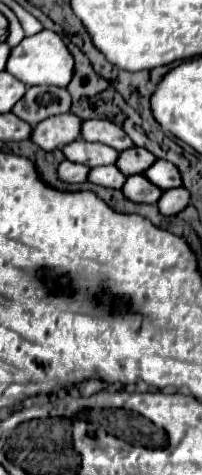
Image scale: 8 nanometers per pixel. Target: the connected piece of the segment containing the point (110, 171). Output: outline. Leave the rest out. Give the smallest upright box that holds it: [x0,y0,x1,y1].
[88,165,126,189]

